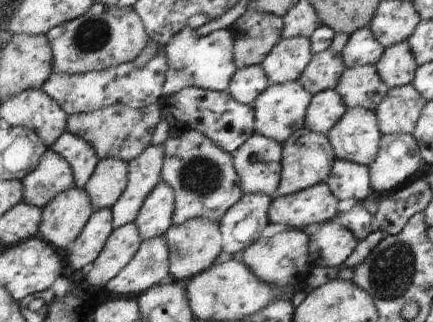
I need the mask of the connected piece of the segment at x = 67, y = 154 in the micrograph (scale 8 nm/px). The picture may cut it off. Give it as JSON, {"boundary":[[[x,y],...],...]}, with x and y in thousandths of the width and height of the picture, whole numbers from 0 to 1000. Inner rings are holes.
{"boundary":[[[157,407],[143,413],[113,460],[164,512],[176,584],[199,575],[233,497],[201,438]]]}

